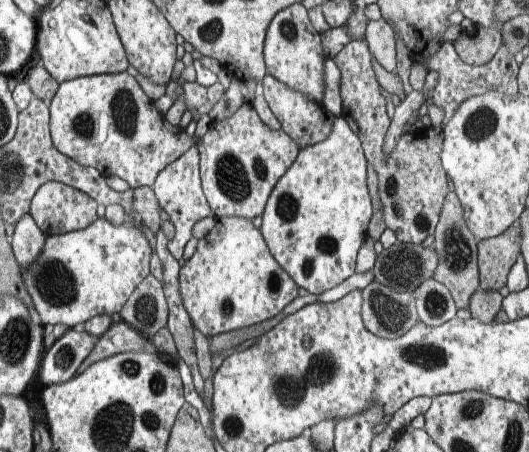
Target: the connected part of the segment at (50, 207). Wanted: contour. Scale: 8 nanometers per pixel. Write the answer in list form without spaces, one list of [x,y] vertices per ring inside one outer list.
[[[59,181],[43,183],[32,198],[29,213],[34,218],[38,229],[47,236],[60,235],[71,231],[84,229],[94,223],[99,217],[96,215],[98,201],[91,199],[87,192],[69,186]]]

